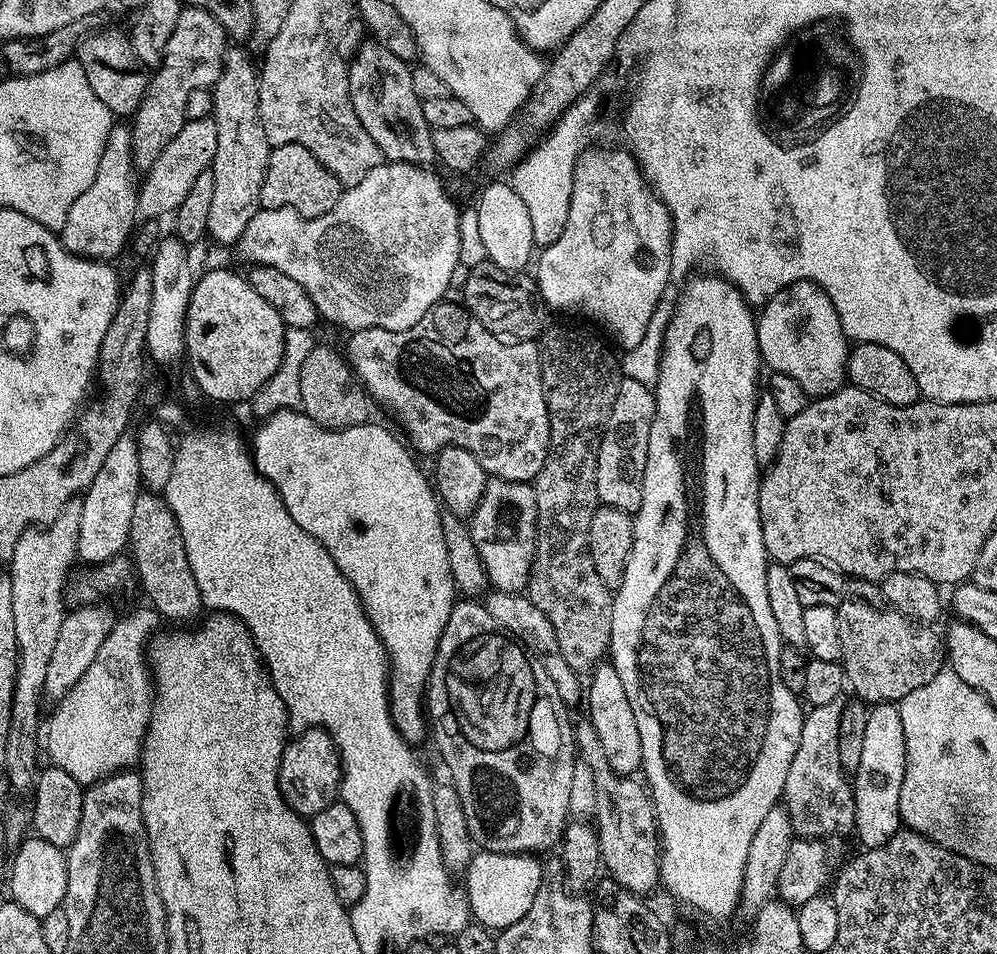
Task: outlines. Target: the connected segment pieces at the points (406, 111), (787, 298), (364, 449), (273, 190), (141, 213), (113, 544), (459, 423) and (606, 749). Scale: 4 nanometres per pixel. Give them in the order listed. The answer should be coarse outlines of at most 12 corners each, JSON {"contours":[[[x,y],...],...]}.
{"contours":[[[368,38],[350,102],[385,161],[428,166],[432,127],[409,61]],[[799,280],[759,309],[761,361],[809,397],[845,383],[838,308]],[[275,412],[252,461],[354,586],[405,740],[457,603],[401,437]],[[301,144],[269,151],[261,208],[321,216],[342,185]],[[212,116],[188,120],[143,173],[141,221],[171,217],[218,150]],[[136,437],[110,449],[79,501],[77,557],[129,547],[142,491]],[[441,302],[346,359],[413,449],[531,482],[540,345]],[[610,662],[586,680],[586,719],[619,776],[642,768],[630,698]]]}

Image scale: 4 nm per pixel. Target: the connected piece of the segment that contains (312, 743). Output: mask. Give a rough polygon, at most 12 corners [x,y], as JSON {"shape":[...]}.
{"shape":[[325,728],[285,743],[280,797],[311,818],[337,803],[340,752]]}

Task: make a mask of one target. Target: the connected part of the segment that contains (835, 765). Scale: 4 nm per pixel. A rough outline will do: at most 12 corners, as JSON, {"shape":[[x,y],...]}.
{"shape":[[845,701],[807,709],[782,807],[797,837],[855,822],[838,758]]}

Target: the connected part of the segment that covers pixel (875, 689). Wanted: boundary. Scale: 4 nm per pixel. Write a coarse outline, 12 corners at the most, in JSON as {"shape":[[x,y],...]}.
{"shape":[[849,579],[835,609],[846,684],[896,704],[945,667],[937,629]]}

